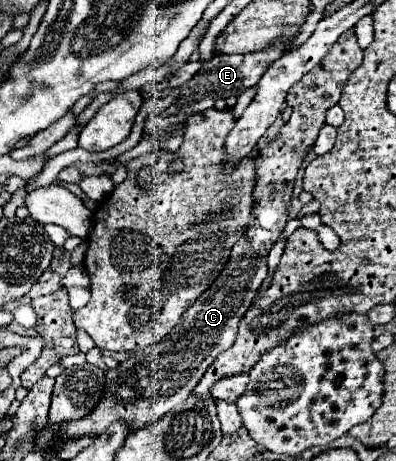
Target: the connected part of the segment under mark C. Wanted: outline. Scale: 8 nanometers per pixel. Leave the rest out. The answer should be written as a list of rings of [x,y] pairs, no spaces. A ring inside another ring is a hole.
[[[354,31],[342,33],[330,53],[298,81],[286,103],[292,107],[292,117],[282,127],[280,135],[260,149],[256,159],[256,187],[254,187],[254,207],[250,215],[250,225],[246,235],[238,239],[232,247],[232,255],[212,283],[196,303],[180,317],[180,323],[166,335],[166,341],[154,343],[146,349],[136,351],[126,361],[118,363],[118,367],[106,371],[106,383],[102,401],[98,401],[96,409],[90,411],[82,421],[68,421],[58,427],[62,437],[100,437],[106,433],[108,425],[114,421],[122,421],[130,431],[150,425],[152,421],[166,415],[170,409],[186,401],[202,373],[212,365],[218,353],[228,349],[238,331],[238,321],[254,301],[262,281],[268,277],[266,255],[272,243],[280,237],[286,221],[288,221],[288,203],[294,187],[296,171],[308,151],[314,145],[320,127],[324,125],[324,113],[338,103],[342,85],[348,75],[362,63],[362,49],[356,43]]]

